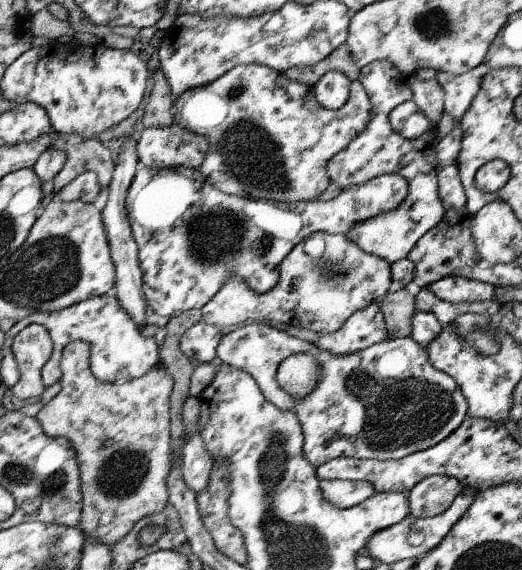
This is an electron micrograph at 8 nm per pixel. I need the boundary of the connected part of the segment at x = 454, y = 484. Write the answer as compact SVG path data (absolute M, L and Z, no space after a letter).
M431 475L418 482L408 491L409 514L415 518L434 517L445 512L463 488L459 480L447 475Z

